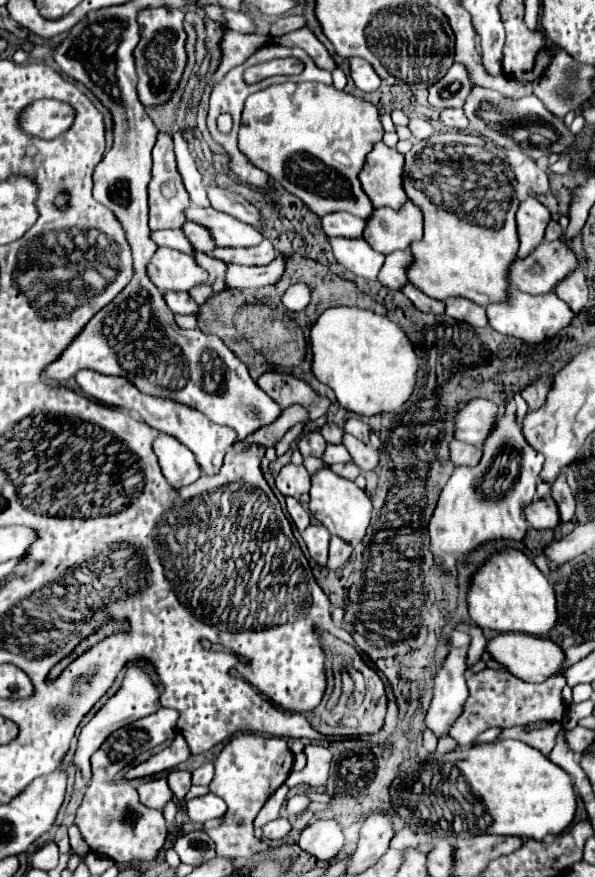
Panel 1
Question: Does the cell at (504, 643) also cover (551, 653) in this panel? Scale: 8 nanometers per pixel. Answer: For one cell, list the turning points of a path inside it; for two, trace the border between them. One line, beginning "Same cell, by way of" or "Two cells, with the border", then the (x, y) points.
Same cell, by way of (528, 647)

